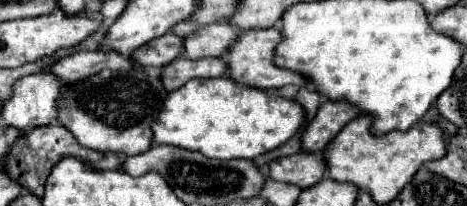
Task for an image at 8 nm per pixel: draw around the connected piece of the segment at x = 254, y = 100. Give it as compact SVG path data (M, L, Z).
M231 77L219 79L193 79L181 89L167 95L163 111L159 113L153 129L153 143L175 145L191 151L199 151L209 159L255 159L287 143L305 123L305 109L295 99L285 99L265 89L253 89L249 85L235 83Z

